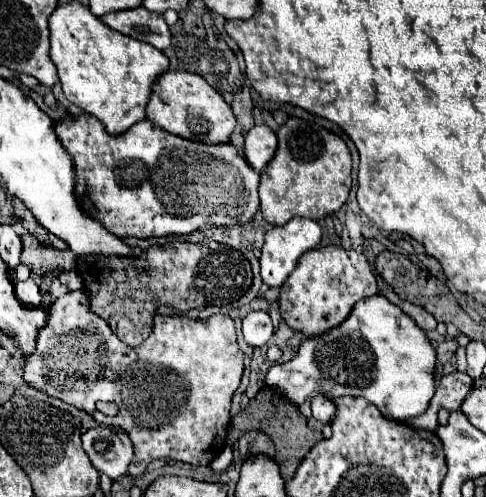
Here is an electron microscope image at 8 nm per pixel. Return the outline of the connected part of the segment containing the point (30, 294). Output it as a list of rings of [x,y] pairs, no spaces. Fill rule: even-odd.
[[[28,278],[26,282],[16,282],[16,284],[14,284],[14,290],[16,290],[16,296],[18,296],[18,300],[20,300],[22,304],[34,306],[34,308],[42,304],[40,288],[38,288],[38,284],[36,284],[32,278]]]

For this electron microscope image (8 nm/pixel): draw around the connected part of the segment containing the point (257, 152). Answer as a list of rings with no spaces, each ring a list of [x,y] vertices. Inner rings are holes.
[[[266,124],[252,126],[248,132],[244,132],[244,156],[248,164],[262,172],[276,152],[276,144],[278,140],[272,128],[268,128]]]

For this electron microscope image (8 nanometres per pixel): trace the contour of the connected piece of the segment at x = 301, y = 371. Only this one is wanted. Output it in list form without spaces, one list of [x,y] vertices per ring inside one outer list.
[[[376,294],[366,300],[360,300],[354,306],[348,320],[342,322],[338,328],[326,332],[320,338],[306,340],[300,346],[296,358],[284,364],[274,364],[266,374],[266,386],[282,390],[284,396],[292,400],[296,406],[300,406],[306,398],[310,398],[314,390],[322,392],[328,398],[360,396],[372,402],[388,420],[406,422],[412,416],[420,416],[428,408],[436,392],[434,370],[436,370],[436,348],[426,338],[426,332],[396,304],[392,304],[382,294]]]

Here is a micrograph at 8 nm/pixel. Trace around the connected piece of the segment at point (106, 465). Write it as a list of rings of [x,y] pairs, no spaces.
[[[92,428],[82,434],[82,446],[92,466],[112,480],[128,472],[128,464],[132,462],[132,442],[124,432]]]

